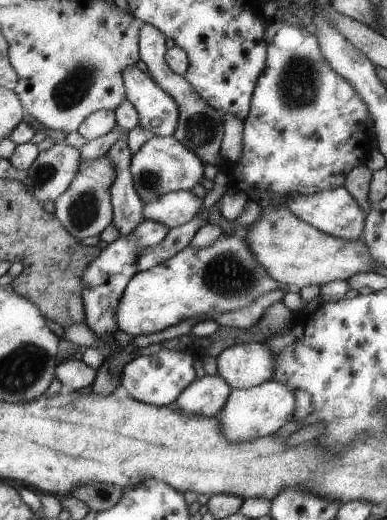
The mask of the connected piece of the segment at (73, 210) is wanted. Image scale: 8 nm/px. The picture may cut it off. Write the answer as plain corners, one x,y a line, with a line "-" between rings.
104,157
94,161
80,161
78,171
74,173
68,189
56,197
54,213
63,229
76,240
99,235
112,221
112,205
109,193
112,181
116,177
114,165

